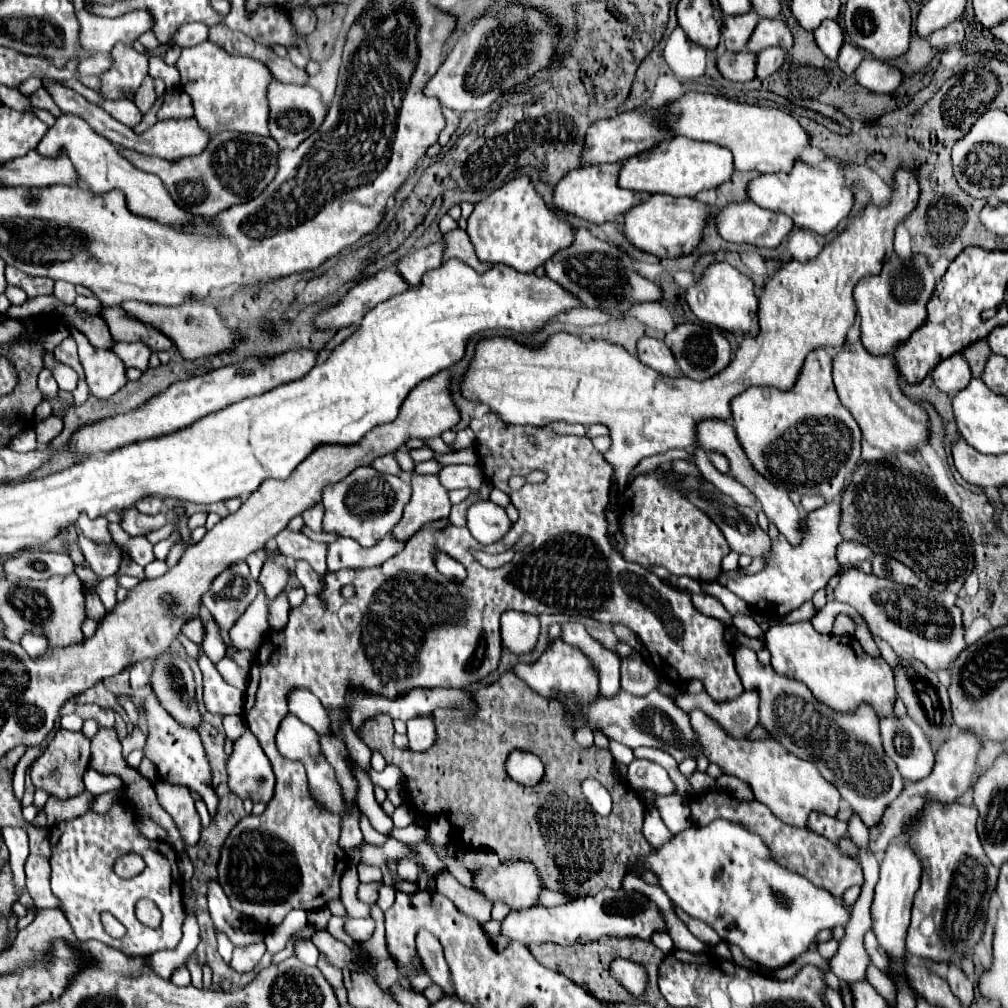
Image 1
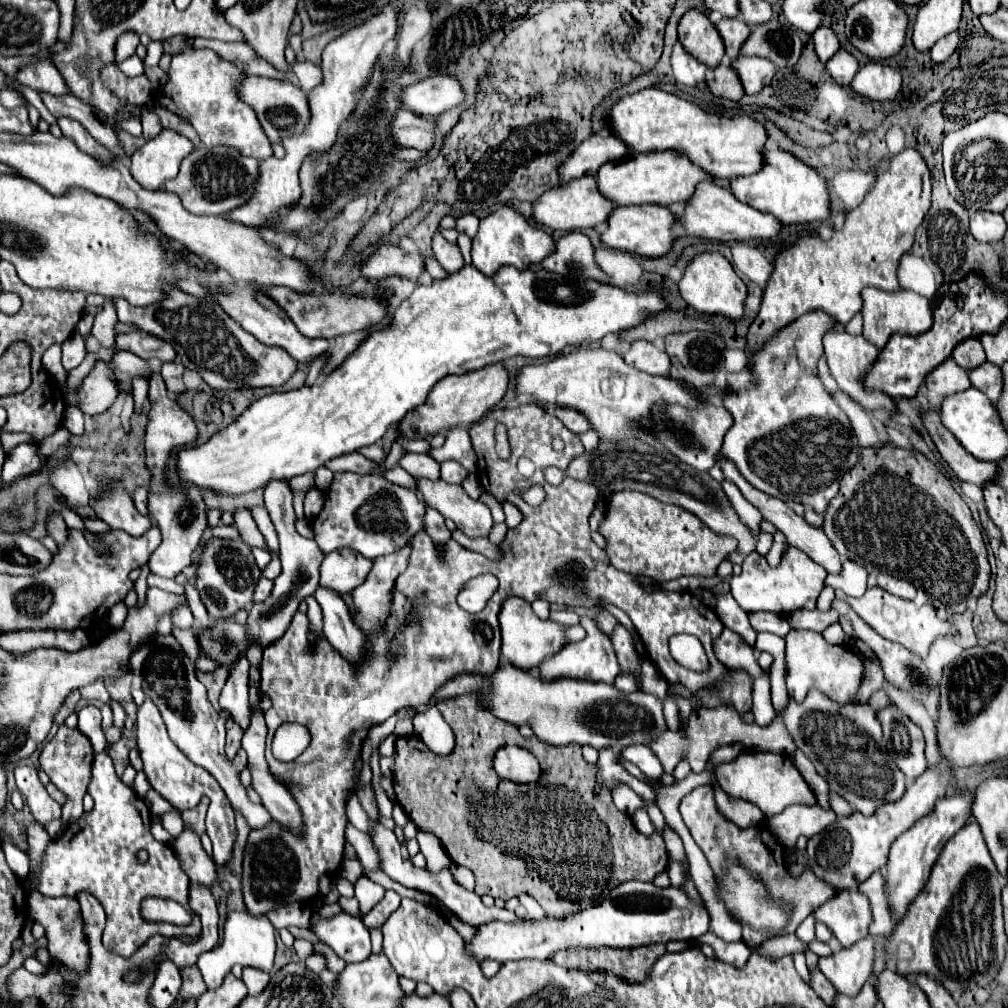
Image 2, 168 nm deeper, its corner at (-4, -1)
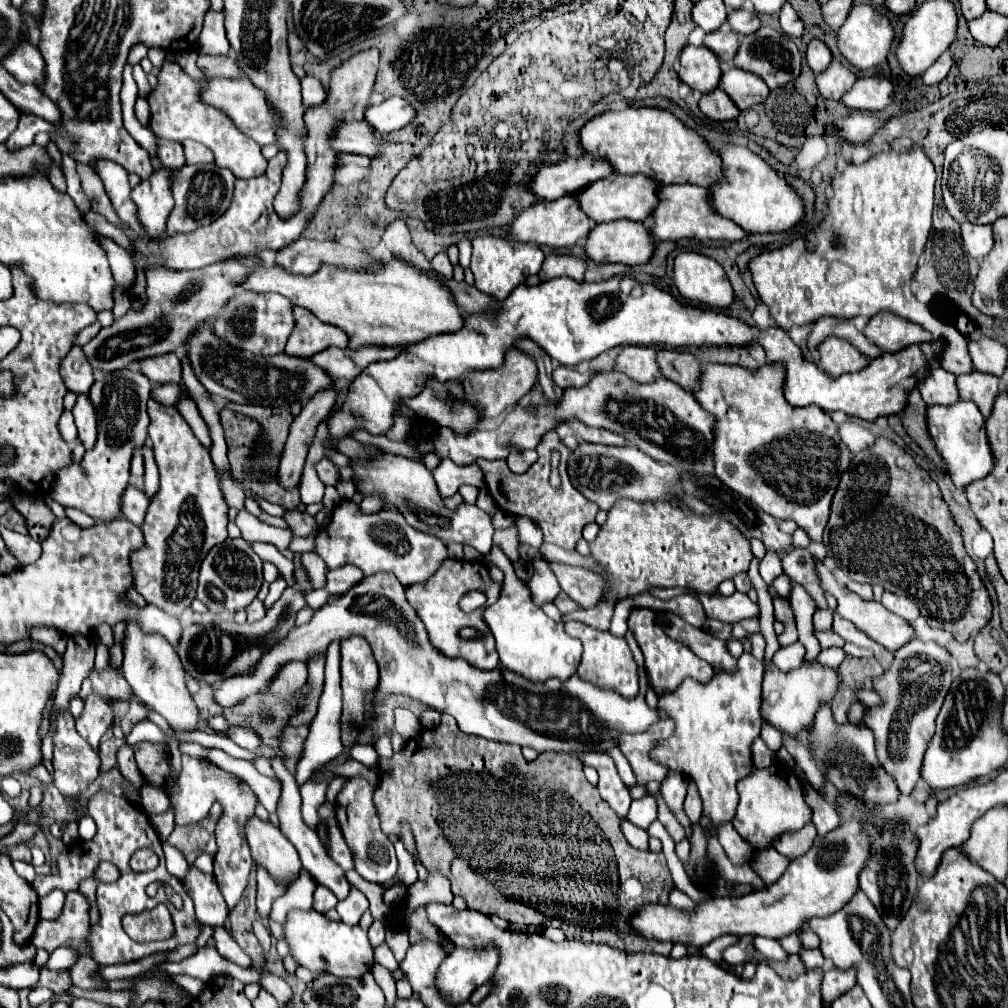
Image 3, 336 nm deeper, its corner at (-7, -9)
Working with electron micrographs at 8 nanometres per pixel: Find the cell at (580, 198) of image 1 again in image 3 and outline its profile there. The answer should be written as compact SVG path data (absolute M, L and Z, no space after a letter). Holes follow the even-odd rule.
M563 196L559 200L537 200L531 208L523 210L509 226L509 234L507 238L513 242L531 242L537 246L551 246L551 248L569 248L573 244L583 244L587 232L593 228L595 224L591 224L587 220L587 216L583 216L583 212L579 212L579 204L575 204L575 196Z

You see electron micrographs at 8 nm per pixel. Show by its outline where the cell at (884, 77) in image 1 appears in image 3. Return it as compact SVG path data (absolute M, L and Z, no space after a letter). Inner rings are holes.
M883 76L857 78L853 88L843 94L841 102L851 110L883 110L893 100L893 86Z

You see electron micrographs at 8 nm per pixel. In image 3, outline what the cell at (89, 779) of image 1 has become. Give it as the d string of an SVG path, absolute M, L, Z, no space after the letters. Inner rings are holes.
M83 816L83 818L79 820L79 838L81 840L91 840L95 836L95 822L91 820L91 816Z

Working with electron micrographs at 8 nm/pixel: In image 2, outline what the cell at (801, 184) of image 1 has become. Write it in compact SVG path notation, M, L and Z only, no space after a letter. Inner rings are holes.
M768 146L764 150L768 164L752 176L734 178L732 192L742 202L750 204L760 212L768 212L776 216L782 224L806 224L814 220L828 220L830 218L830 194L826 182L820 178L818 170L804 164L800 158L784 152L778 146Z

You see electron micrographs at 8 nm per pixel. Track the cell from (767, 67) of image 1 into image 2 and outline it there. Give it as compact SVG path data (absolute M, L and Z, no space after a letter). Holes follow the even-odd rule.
M742 56L742 58L734 60L732 66L736 66L736 72L740 72L740 80L744 84L746 94L760 92L764 86L770 84L772 76L776 74L776 64L772 64L772 60L764 60L764 58Z

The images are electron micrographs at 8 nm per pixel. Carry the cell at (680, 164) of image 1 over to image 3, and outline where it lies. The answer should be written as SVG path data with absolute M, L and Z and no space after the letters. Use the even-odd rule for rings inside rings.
M611 174L587 186L583 192L577 194L579 208L593 220L593 222L611 222L611 220L637 220L645 222L651 216L651 208L655 208L655 182L647 180L647 176L619 176Z

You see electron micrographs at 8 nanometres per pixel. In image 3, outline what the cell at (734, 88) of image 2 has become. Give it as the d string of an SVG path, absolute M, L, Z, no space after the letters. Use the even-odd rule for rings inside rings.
M717 88L715 92L707 94L707 96L701 96L699 100L699 110L711 118L711 120L717 120L717 122L725 122L725 120L735 120L739 116L739 110L735 108L735 104L731 104L731 98L721 90Z

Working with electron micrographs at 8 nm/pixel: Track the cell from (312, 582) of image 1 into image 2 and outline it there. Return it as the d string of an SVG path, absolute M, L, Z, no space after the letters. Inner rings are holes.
M318 586L314 592L314 598L322 608L324 636L328 638L328 642L334 648L338 648L338 652L344 654L344 658L348 658L350 662L360 662L362 632L352 622L348 606L340 598L340 594L328 586Z

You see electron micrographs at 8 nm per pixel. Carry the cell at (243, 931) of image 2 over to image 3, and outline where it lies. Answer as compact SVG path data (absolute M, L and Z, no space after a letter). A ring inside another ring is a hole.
M263 968L263 972L261 972L261 986L267 992L271 992L281 1006L291 1006L293 1004L293 992L291 992L289 984L279 976L273 976L267 968Z

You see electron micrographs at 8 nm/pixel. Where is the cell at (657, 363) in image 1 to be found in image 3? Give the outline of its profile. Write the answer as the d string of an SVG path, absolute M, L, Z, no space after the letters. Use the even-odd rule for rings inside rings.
M625 346L615 358L615 370L627 374L637 382L651 382L659 378L655 350L643 346Z

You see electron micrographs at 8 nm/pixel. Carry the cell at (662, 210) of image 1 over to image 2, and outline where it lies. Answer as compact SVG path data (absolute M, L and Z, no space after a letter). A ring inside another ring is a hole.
M640 204L640 206L620 206L612 212L612 216L608 218L608 228L606 232L602 232L602 242L608 248L616 248L616 250L624 250L624 252L632 252L638 256L646 256L646 258L660 258L664 254L668 254L674 246L674 232L672 228L680 224L678 216L660 204Z

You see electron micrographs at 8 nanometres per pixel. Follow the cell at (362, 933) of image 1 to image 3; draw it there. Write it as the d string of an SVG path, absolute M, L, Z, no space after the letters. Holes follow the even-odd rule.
M291 910L287 914L287 920L283 922L283 938L297 966L307 968L315 974L325 970L335 976L359 978L373 966L373 948L369 946L365 930L361 930L359 926L333 922L315 910Z

